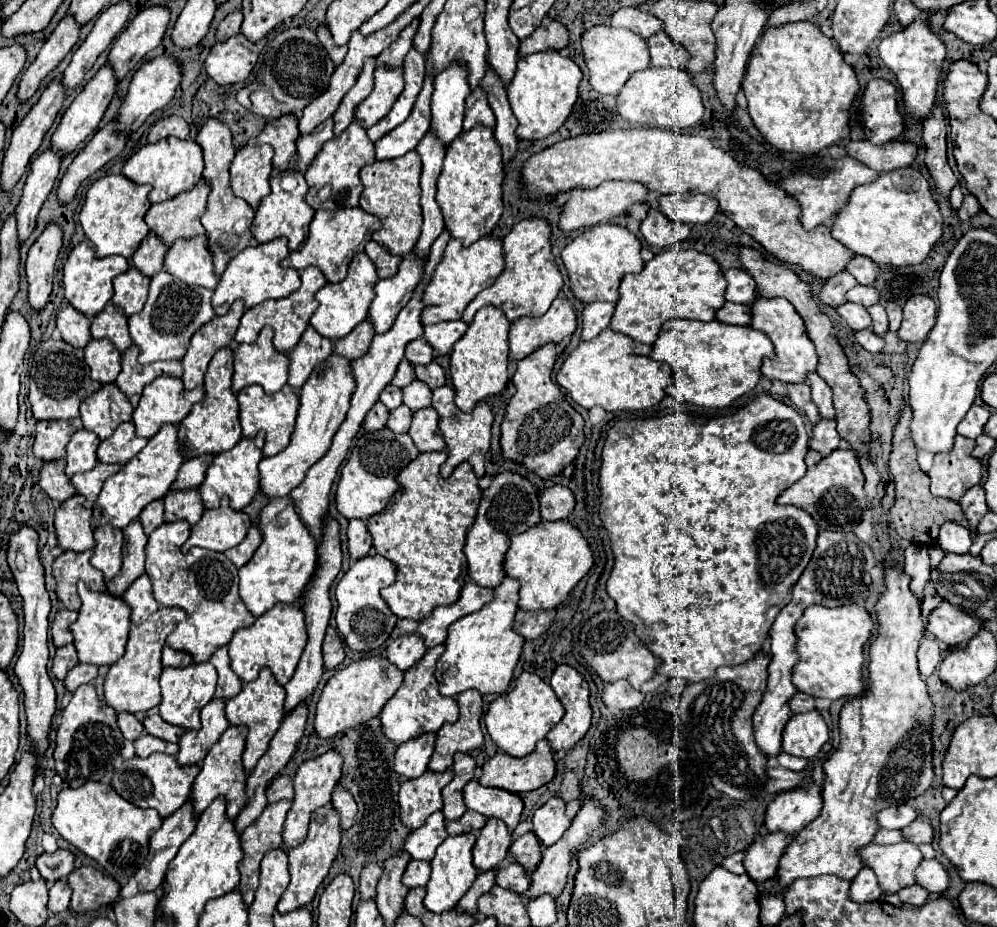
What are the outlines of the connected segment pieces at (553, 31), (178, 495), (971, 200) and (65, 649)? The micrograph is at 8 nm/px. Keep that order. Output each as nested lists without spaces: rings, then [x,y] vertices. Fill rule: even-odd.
[[[545,18],[541,26],[527,38],[519,40],[519,56],[529,56],[533,52],[547,52],[547,50],[563,50],[569,42],[569,32],[561,28],[551,18]]]
[[[183,490],[183,492],[169,492],[165,496],[165,522],[185,520],[191,526],[203,514],[201,496],[197,490]]]
[[[965,196],[963,198],[963,206],[959,208],[959,218],[961,222],[967,222],[971,216],[975,216],[979,212],[979,204],[977,204],[977,198],[975,196]]]
[[[67,644],[67,646],[61,646],[53,658],[53,666],[51,666],[51,672],[55,678],[63,680],[65,674],[69,672],[69,668],[73,668],[77,664],[77,652],[73,648],[73,644]]]

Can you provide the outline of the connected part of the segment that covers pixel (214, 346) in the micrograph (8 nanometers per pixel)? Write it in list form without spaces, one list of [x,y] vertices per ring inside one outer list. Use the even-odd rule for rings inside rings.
[[[237,300],[225,316],[215,316],[209,324],[205,324],[203,328],[199,328],[193,334],[189,348],[181,360],[181,364],[183,364],[181,380],[187,390],[201,386],[205,368],[209,366],[213,354],[221,348],[231,346],[243,312],[245,312],[245,306],[241,300]]]

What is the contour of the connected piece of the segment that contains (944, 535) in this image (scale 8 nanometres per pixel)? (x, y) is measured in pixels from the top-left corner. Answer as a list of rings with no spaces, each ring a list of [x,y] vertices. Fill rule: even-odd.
[[[943,524],[941,532],[939,532],[939,540],[937,544],[945,550],[945,552],[953,552],[953,554],[967,554],[971,548],[971,536],[969,530],[959,526],[959,524]]]

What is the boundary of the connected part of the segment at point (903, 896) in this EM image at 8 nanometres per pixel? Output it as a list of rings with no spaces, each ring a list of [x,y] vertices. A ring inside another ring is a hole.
[[[913,884],[913,886],[909,886],[909,888],[903,888],[897,896],[899,896],[899,900],[901,900],[903,904],[923,906],[925,900],[927,900],[927,894],[929,894],[929,892],[925,892],[925,888],[921,888],[919,884]]]

